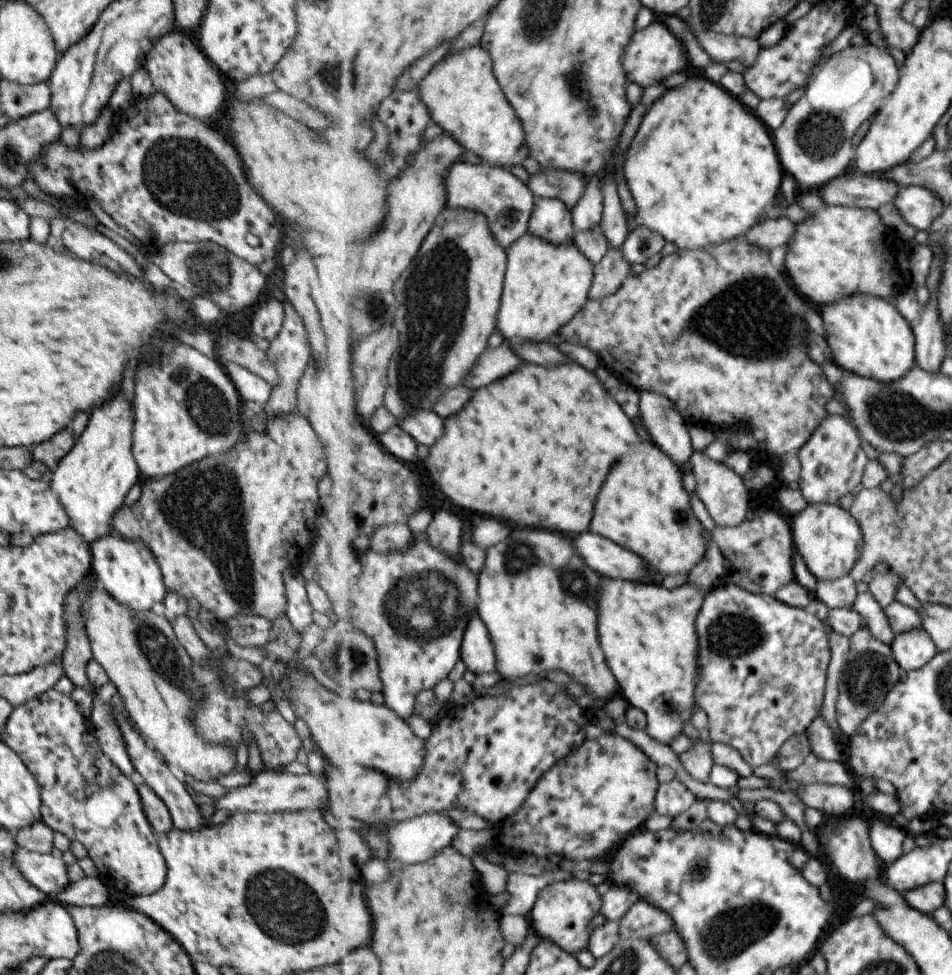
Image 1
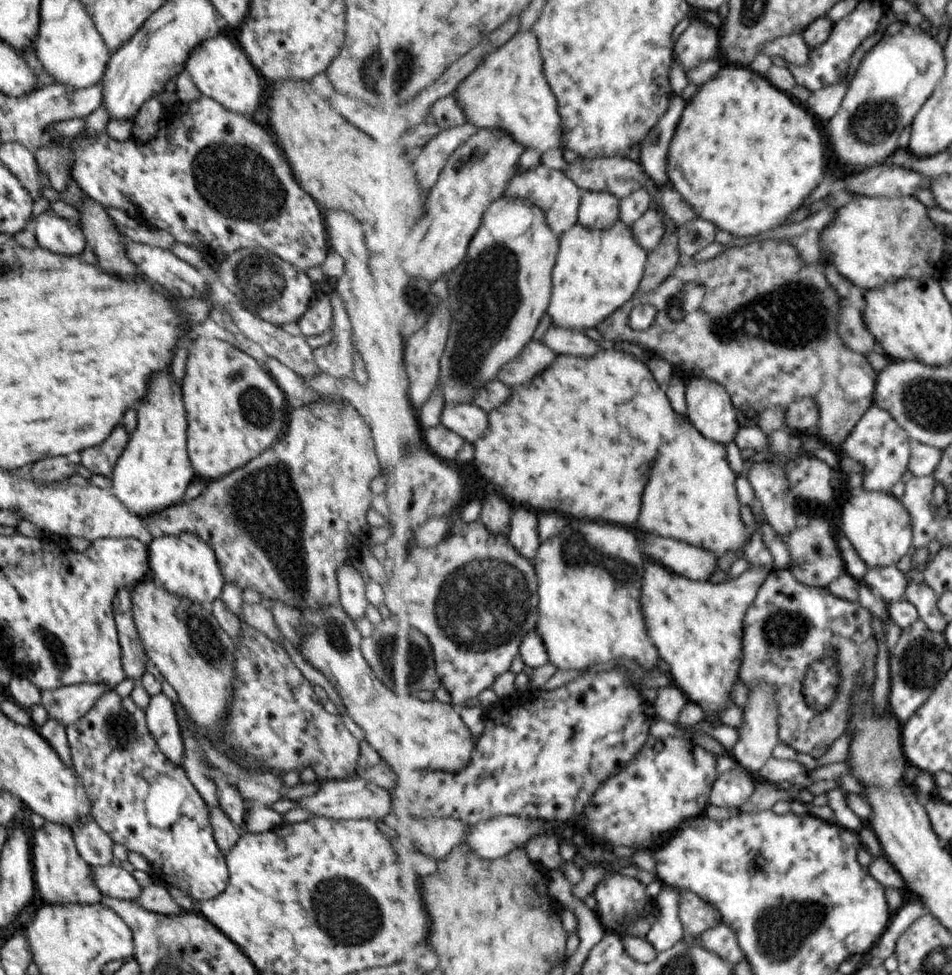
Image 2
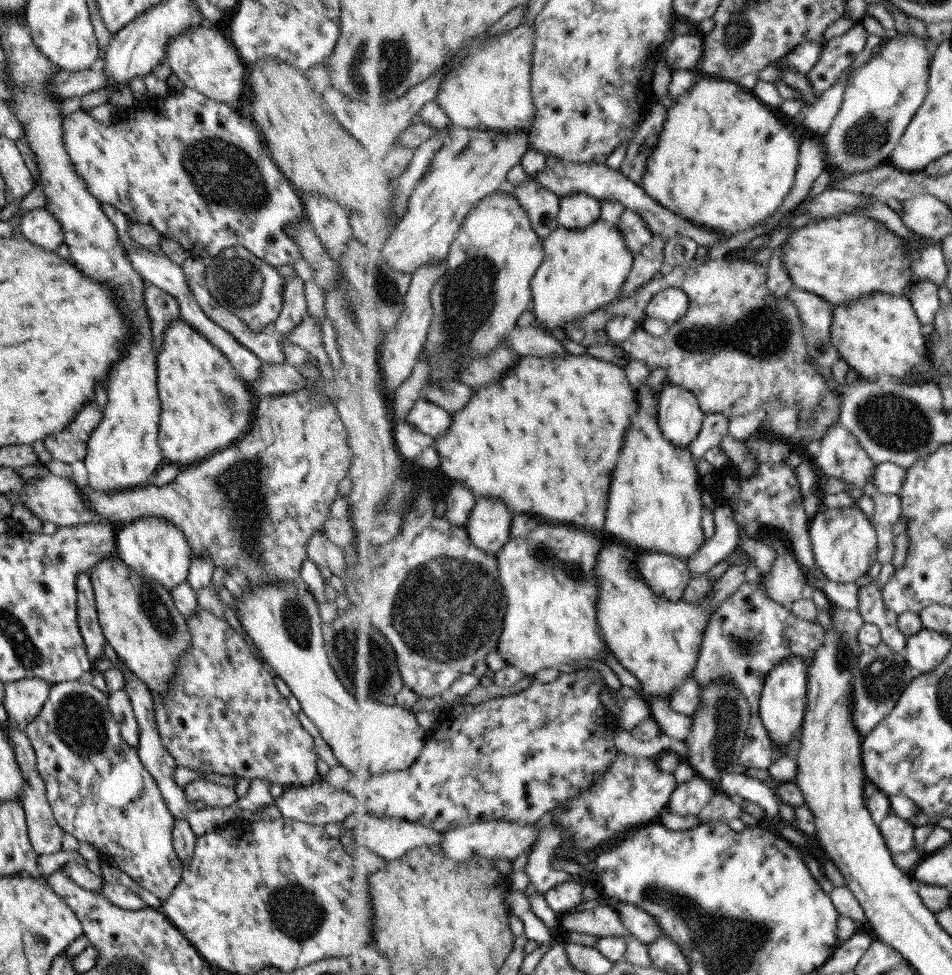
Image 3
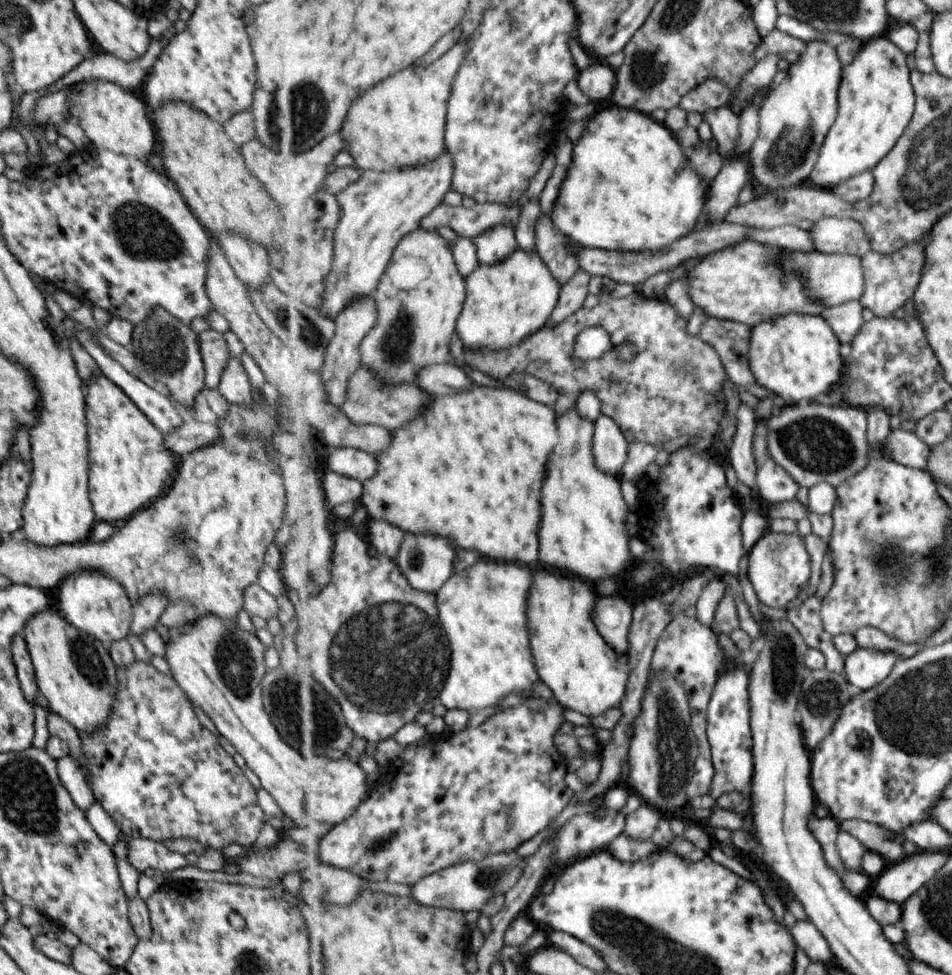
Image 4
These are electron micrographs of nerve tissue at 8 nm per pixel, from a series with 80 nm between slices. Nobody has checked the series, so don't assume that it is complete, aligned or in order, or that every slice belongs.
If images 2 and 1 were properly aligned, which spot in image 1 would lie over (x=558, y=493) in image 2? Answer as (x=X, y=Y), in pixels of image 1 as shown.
(x=505, y=495)

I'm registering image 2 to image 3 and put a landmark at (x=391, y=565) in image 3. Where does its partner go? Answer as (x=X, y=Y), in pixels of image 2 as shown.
(x=425, y=563)

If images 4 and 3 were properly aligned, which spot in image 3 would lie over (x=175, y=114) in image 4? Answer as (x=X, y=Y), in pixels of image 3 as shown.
(x=264, y=56)

